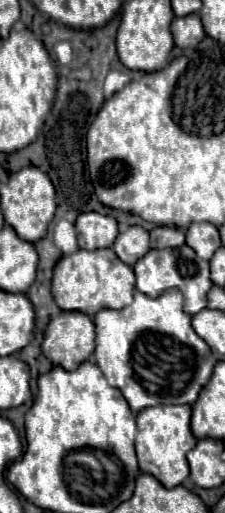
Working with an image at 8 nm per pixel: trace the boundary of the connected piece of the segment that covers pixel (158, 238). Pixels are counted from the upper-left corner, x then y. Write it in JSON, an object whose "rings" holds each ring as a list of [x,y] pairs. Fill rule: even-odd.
{"rings":[[[156,227],[150,231],[150,247],[180,247],[184,245],[184,233],[176,227]]]}

